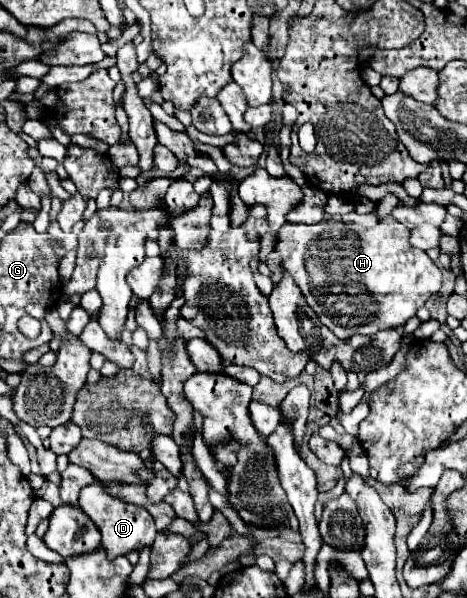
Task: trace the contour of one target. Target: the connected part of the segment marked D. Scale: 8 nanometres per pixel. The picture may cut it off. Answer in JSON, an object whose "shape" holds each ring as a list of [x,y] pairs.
{"shape":[[[96,481],[94,485],[88,485],[86,489],[82,489],[80,493],[80,501],[78,507],[94,521],[94,525],[98,527],[102,541],[100,547],[106,551],[108,559],[116,559],[118,555],[128,555],[130,551],[140,551],[142,547],[152,547],[154,539],[156,539],[156,527],[154,527],[154,519],[152,515],[144,509],[144,507],[136,507],[136,505],[128,505],[122,503],[116,497],[110,497],[104,487],[100,485],[100,481]]]}

